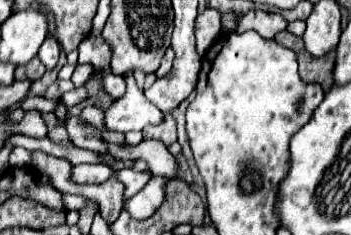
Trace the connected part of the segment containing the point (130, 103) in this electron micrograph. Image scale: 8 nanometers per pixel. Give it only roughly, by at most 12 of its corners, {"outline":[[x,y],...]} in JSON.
{"outline":[[133,72],[127,92],[105,110],[103,128],[125,134],[159,124],[163,112],[145,100]]}

